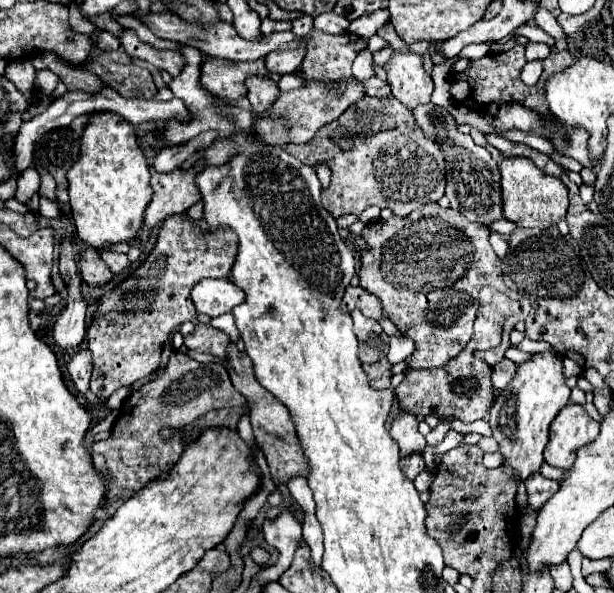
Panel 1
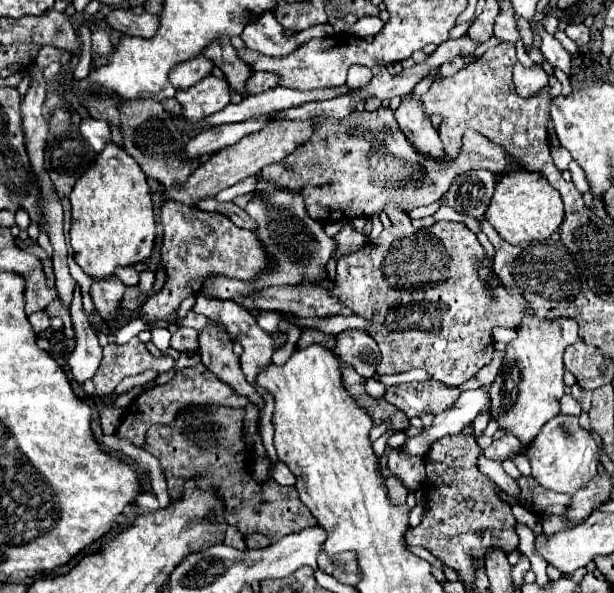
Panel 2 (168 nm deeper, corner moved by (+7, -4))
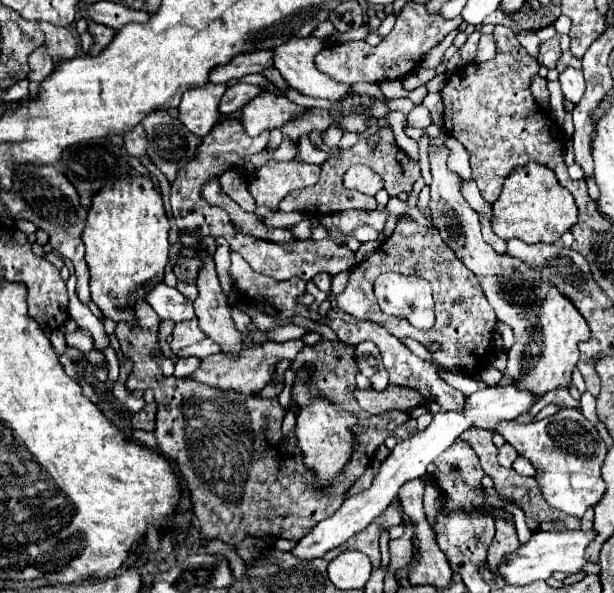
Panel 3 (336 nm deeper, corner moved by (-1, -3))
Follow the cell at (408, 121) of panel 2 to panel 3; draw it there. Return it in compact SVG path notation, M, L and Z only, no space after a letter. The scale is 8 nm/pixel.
M448 145L430 147L428 153L428 165L432 173L432 223L444 241L448 241L452 251L478 277L488 303L496 311L498 321L510 325L514 331L514 345L508 349L508 365L504 373L514 379L518 389L526 389L536 397L542 397L544 393L558 387L570 387L570 373L578 361L578 343L590 339L588 323L554 285L540 281L540 275L532 267L504 253L498 255L482 239L478 213L462 195L462 177L448 169L448 155Z

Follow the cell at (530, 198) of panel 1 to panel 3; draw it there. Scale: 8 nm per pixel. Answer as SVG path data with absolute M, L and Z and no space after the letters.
M540 163L514 169L504 181L502 193L492 205L492 229L500 239L522 239L524 243L556 243L576 223L574 197L558 183L554 171Z

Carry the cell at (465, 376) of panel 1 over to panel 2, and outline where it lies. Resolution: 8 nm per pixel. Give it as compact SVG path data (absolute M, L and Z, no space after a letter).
M432 380L432 382L388 386L384 400L394 404L408 418L414 418L414 416L422 416L424 412L440 414L440 410L446 410L448 406L452 406L458 396L460 396L458 388Z

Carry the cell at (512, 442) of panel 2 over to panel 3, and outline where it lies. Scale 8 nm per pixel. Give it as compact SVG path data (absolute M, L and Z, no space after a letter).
M504 443L504 445L498 449L498 463L504 465L504 467L510 467L516 457L518 457L518 451L516 451L510 443Z

